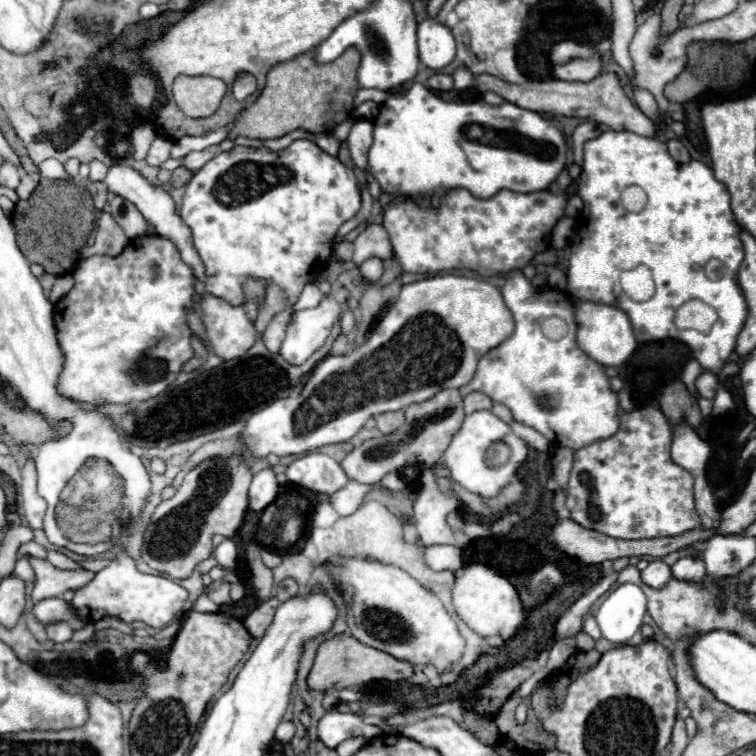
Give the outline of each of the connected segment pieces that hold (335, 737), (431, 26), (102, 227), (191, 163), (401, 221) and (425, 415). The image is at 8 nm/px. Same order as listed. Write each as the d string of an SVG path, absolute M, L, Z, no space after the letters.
M328 712L318 722L318 738L324 742L326 748L336 748L340 742L362 736L366 740L374 740L382 734L378 726L368 726L362 722L362 716L352 712Z
M426 18L418 26L420 62L432 70L440 70L454 60L456 42L452 30L436 18Z
M102 212L96 226L96 242L80 252L80 258L88 258L92 254L106 254L106 256L118 256L124 246L128 244L126 234L112 222L112 216L108 212Z
M210 146L210 148L202 150L202 152L190 152L188 156L184 156L182 166L188 168L188 170L192 170L192 172L196 172L196 170L200 170L208 160L212 160L218 152L220 152L218 146Z
M450 190L440 208L420 208L414 200L398 200L384 212L384 228L390 234L394 256L402 272L436 274L440 270L468 268L482 276L522 270L550 244L554 224L564 216L568 194L538 190L520 194L500 190L488 200L474 198L468 190Z
M440 390L440 394L434 394L428 398L428 402L418 402L404 408L406 422L400 430L384 436L362 442L358 448L354 448L346 458L342 460L342 468L348 474L350 480L356 480L360 484L374 484L380 482L390 472L400 472L400 468L408 464L416 464L420 468L432 468L452 442L454 434L460 430L464 422L464 404L458 390Z

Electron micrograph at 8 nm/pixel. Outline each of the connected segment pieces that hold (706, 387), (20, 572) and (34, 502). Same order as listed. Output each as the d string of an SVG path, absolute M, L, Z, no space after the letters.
M702 372L696 380L696 392L704 398L714 398L716 394L716 386L718 386L718 378L710 372Z
M22 558L22 560L18 560L18 562L16 562L16 568L14 568L12 576L20 578L24 584L32 584L32 582L36 580L36 576L34 576L34 570L32 570L32 566L30 566L28 558Z
M32 458L22 468L20 492L22 492L24 516L26 516L26 520L30 524L30 528L42 528L42 520L44 520L44 512L46 512L46 502L36 492L36 466L34 466Z

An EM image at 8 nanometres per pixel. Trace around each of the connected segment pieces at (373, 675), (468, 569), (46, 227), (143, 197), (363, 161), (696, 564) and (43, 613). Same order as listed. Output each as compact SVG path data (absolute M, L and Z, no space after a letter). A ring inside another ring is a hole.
M348 632L336 634L330 640L324 640L318 646L318 654L314 660L314 666L308 676L308 686L312 690L342 690L342 688L360 688L362 684L368 684L372 680L408 680L414 674L414 666L410 662L400 662L398 658L392 658L390 654L384 654L382 650L372 650L370 646L364 646L356 638L352 638Z
M468 564L456 572L456 580L452 586L452 604L456 614L480 636L500 636L508 640L514 632L524 624L524 608L518 598L516 588L492 568L484 564Z
M40 180L28 200L20 200L12 212L18 248L28 262L40 264L48 274L70 274L78 262L78 252L94 228L94 202L90 192L70 180Z
M122 164L110 166L110 168L108 168L108 174L106 174L106 178L104 178L104 182L106 182L106 186L108 186L110 192L114 192L114 194L118 194L118 196L122 196L122 198L128 198L128 200L142 212L142 216L144 216L150 224L156 226L158 234L164 236L164 238L168 238L168 240L178 248L182 260L194 270L194 276L200 278L200 280L204 280L204 266L202 266L200 256L196 254L196 250L194 250L194 246L192 246L190 230L188 230L188 226L184 226L184 222L180 220L180 216L178 216L178 212L176 212L176 206L174 206L174 200L170 198L170 194L168 194L164 188L152 186L152 184L150 184L148 180L144 180L134 168L128 168L128 166L122 166Z
M360 118L360 120L354 122L350 136L348 136L348 150L350 150L352 162L360 170L366 170L370 146L372 146L372 122Z
M698 554L694 556L686 556L680 558L674 566L672 566L672 574L678 580L686 580L686 582L694 582L694 584L702 584L706 570L704 570L704 562Z
M46 598L46 600L40 600L40 602L34 604L32 612L34 612L34 616L42 624L68 622L74 630L86 626L86 622L76 614L76 610L72 610L72 604L66 602L64 598Z

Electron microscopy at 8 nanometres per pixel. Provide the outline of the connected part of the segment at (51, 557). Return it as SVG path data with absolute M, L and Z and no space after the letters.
M48 550L46 560L48 560L50 564L54 564L56 568L62 568L62 570L76 570L76 568L80 568L78 564L74 564L74 560L70 560L68 556L64 556L64 554L58 552L58 550Z

